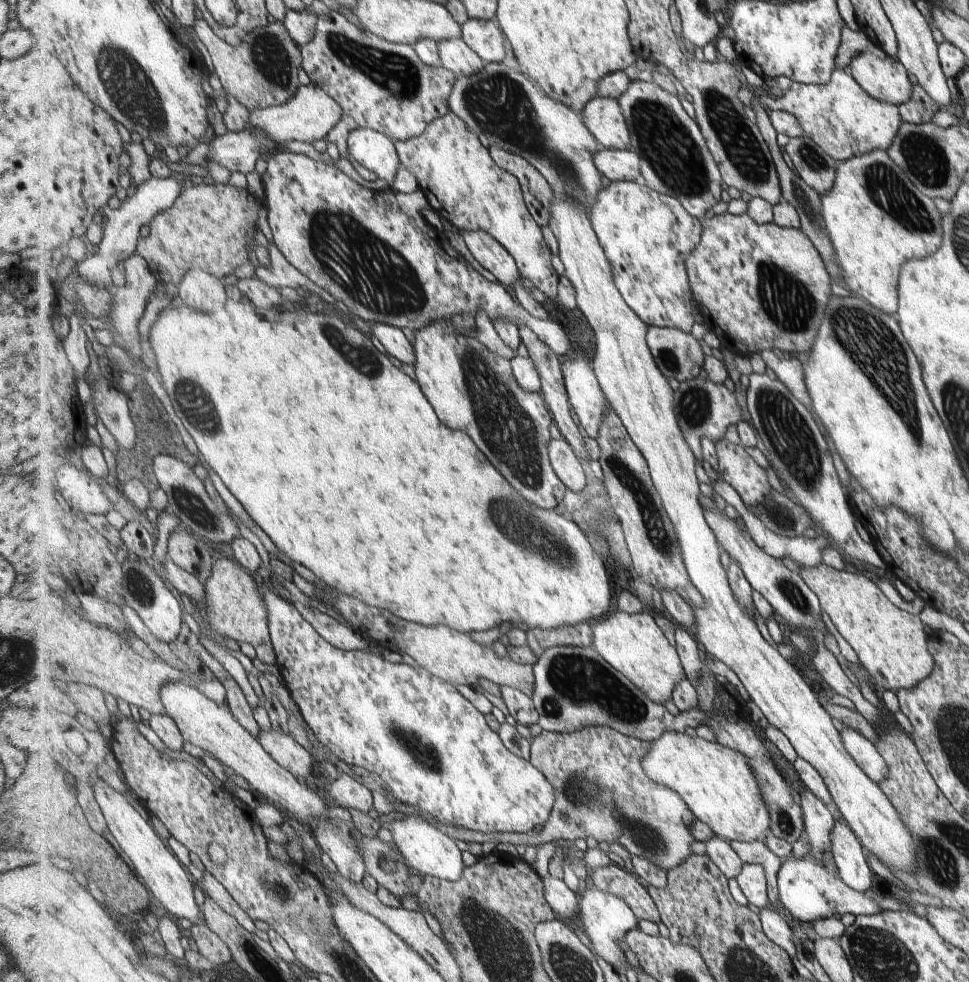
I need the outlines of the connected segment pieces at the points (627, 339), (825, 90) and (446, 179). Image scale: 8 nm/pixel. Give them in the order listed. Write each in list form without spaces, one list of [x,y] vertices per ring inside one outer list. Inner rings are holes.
[[[557,195],[551,206],[550,227],[559,240],[558,256],[575,286],[578,308],[596,336],[593,359],[595,374],[613,410],[623,420],[633,442],[647,458],[657,492],[675,524],[689,578],[707,602],[705,606],[693,609],[698,642],[704,646],[706,655],[732,669],[768,722],[779,728],[799,756],[819,771],[838,810],[861,840],[866,856],[874,856],[887,870],[893,868],[913,876],[917,850],[913,844],[913,834],[909,834],[905,822],[901,822],[901,816],[889,798],[885,798],[881,786],[855,762],[845,748],[841,732],[835,728],[827,710],[819,704],[818,696],[807,678],[777,647],[765,640],[753,616],[733,594],[728,571],[721,562],[719,541],[701,506],[701,488],[695,474],[696,456],[675,412],[675,390],[669,386],[668,378],[657,366],[657,358],[647,342],[649,324],[639,318],[617,288],[613,266],[583,206],[573,198],[563,200]]]
[[[848,69],[835,70],[829,84],[810,85],[794,81],[773,108],[795,114],[805,133],[839,162],[873,150],[887,150],[902,123],[897,106],[881,102],[863,90]]]
[[[449,114],[437,118],[423,134],[409,140],[397,140],[396,148],[402,166],[415,176],[419,190],[424,191],[432,209],[443,219],[452,224],[453,229],[482,230],[493,235],[515,258],[521,277],[530,280],[534,286],[552,300],[559,296],[560,276],[551,264],[551,248],[543,240],[541,226],[537,224],[528,203],[524,199],[524,190],[516,176],[495,162],[490,148],[483,144],[482,139],[461,120],[457,114]]]

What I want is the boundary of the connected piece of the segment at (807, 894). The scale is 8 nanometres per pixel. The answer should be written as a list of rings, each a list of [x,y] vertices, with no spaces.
[[[807,856],[791,858],[782,863],[778,874],[779,901],[790,914],[803,922],[817,922],[826,918],[840,917],[843,914],[879,914],[882,908],[867,898],[867,894],[851,888],[842,878],[835,876],[822,862]]]

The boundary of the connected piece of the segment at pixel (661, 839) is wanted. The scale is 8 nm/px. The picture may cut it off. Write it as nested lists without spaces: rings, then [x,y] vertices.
[[[586,726],[572,733],[542,731],[534,737],[530,742],[530,761],[552,783],[557,798],[541,842],[555,844],[556,840],[563,839],[586,841],[590,836],[596,842],[621,844],[632,856],[651,860],[665,872],[677,868],[689,856],[695,856],[691,851],[691,843],[697,840],[689,832],[697,816],[681,798],[681,794],[669,786],[656,783],[646,774],[643,758],[649,750],[651,742],[624,735],[609,726]]]

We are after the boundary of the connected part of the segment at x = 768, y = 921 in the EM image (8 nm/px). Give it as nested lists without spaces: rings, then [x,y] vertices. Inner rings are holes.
[[[771,906],[760,909],[759,915],[765,934],[781,948],[787,950],[791,958],[798,958],[795,940],[793,940],[793,929],[787,924],[787,920]]]

